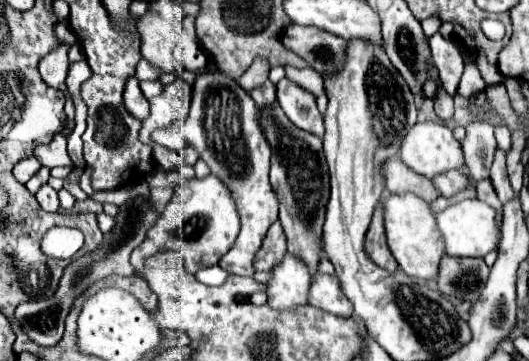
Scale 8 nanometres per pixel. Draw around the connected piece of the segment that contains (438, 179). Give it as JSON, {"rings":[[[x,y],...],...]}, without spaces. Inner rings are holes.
{"rings":[[[448,170],[444,174],[438,174],[432,178],[434,188],[438,190],[440,196],[454,196],[458,190],[462,190],[466,186],[466,176],[460,170]]]}

